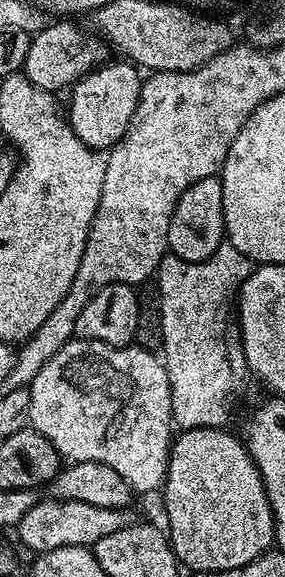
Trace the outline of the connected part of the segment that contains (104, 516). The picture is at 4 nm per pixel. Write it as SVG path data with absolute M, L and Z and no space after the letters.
M37 499L18 525L20 540L32 554L58 550L58 546L95 546L102 538L106 538L106 534L114 534L114 530L122 530L130 522L129 513L123 508L90 506L77 500L47 499Z

